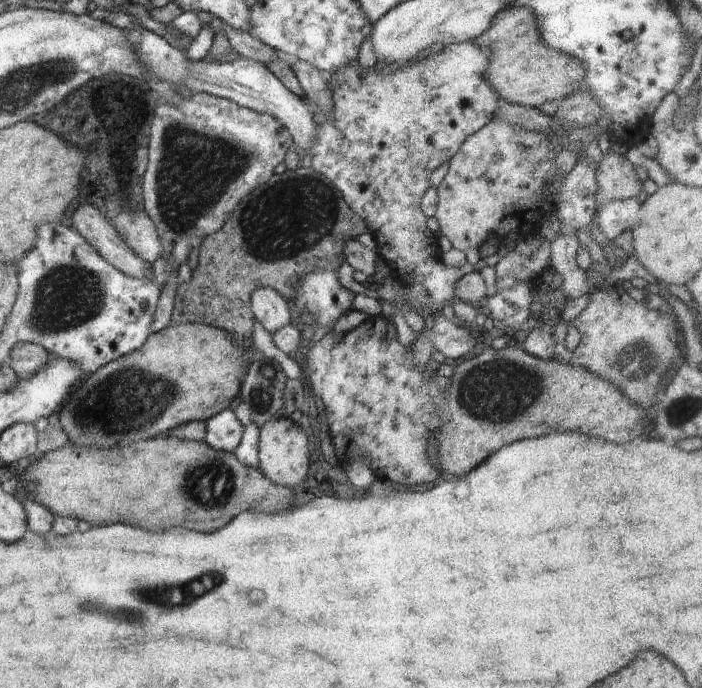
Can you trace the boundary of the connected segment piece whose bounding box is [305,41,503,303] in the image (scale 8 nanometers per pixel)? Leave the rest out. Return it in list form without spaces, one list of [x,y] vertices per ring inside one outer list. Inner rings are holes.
[[[466,41],[446,45],[440,52],[432,52],[420,61],[414,60],[405,69],[397,66],[378,72],[374,68],[362,68],[358,59],[352,60],[332,74],[325,75],[332,96],[330,112],[324,112],[310,100],[305,100],[314,112],[318,125],[316,140],[307,151],[312,156],[311,168],[331,180],[346,204],[358,218],[366,221],[377,244],[376,252],[393,278],[404,286],[414,286],[416,282],[438,303],[454,301],[456,282],[475,268],[468,263],[460,268],[444,264],[437,236],[427,227],[427,216],[421,206],[422,197],[430,187],[430,176],[434,170],[449,162],[462,146],[462,141],[484,128],[503,103],[494,86],[486,80],[490,56],[492,52],[488,48]]]

